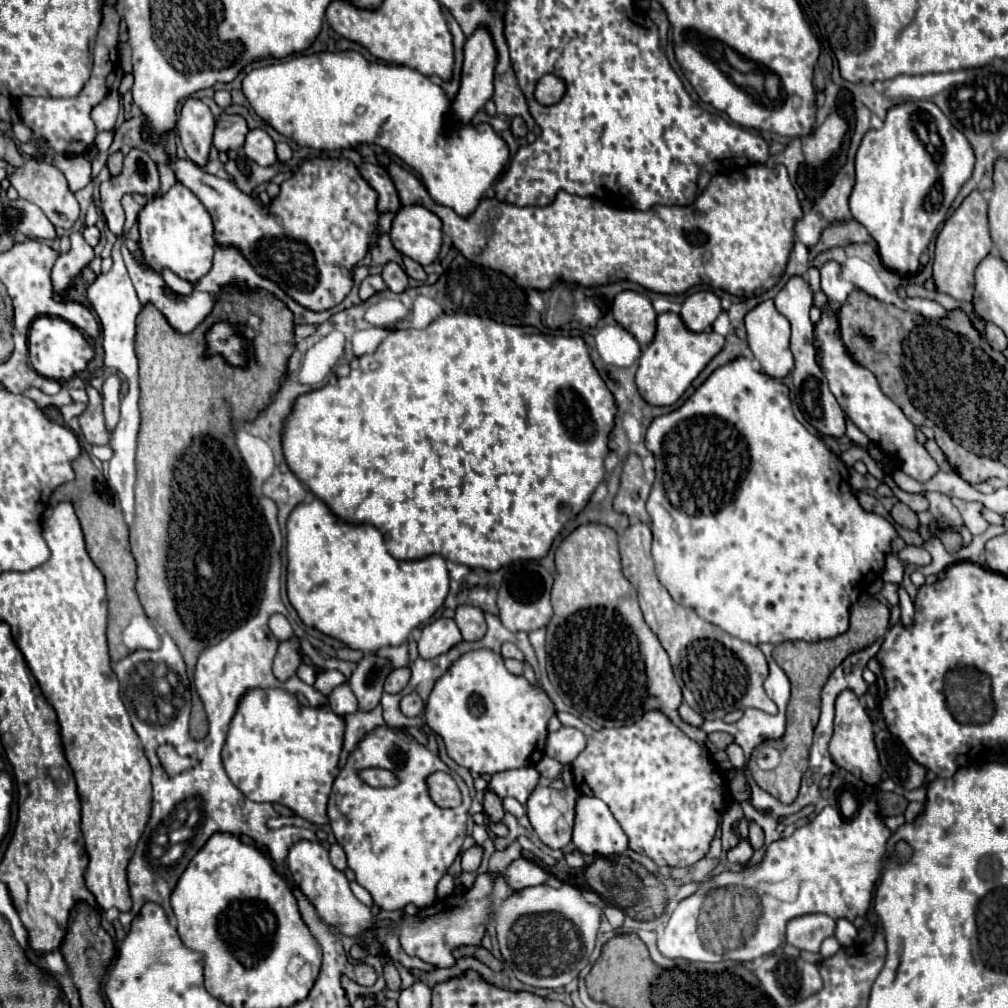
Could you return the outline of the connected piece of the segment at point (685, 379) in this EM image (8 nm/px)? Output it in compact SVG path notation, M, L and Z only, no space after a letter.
M660 313L654 339L642 349L636 385L640 395L650 405L672 405L708 365L708 361L722 349L724 337L714 331L690 331L678 313Z

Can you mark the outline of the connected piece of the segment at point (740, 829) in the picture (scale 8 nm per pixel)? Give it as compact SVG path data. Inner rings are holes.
M732 801L722 817L722 847L724 847L724 851L730 851L742 839L748 839L748 821L742 813L740 803Z

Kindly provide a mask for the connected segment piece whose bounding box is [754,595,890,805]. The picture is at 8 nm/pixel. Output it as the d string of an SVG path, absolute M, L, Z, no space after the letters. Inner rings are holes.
M862 595L858 603L850 609L850 629L844 635L838 635L834 639L824 639L816 643L808 641L786 641L774 647L774 661L782 667L782 671L788 675L792 683L792 697L788 703L786 713L786 731L780 739L780 765L772 771L772 775L760 775L760 779L754 779L758 787L768 791L772 797L780 799L784 805L790 805L800 791L800 781L804 771L808 769L808 753L812 745L814 725L818 723L820 715L820 689L828 681L830 673L852 653L872 645L878 637L882 637L888 631L888 617L890 611L884 603L870 595Z

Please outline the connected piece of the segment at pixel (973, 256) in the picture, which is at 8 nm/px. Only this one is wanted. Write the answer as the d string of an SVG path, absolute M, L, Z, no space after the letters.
M972 191L962 205L952 213L936 237L936 253L932 265L932 279L938 293L946 293L956 301L972 301L974 269L992 251L986 217L986 201L980 191Z

